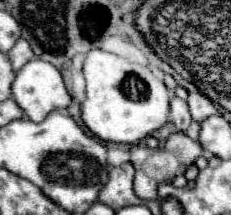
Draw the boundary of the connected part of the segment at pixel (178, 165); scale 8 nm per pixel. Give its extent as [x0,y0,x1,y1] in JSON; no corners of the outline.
[129,133,203,199]

